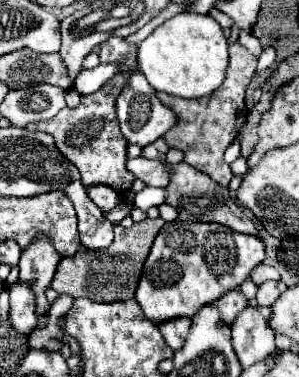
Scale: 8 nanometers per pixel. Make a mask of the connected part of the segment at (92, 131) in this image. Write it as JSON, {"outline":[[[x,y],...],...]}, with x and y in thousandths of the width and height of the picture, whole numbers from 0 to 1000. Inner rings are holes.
{"outline":[[[391,194],[365,210],[331,241],[271,257],[271,279],[258,289],[217,284],[171,321],[104,326],[97,347],[157,347],[177,358],[191,395],[211,416],[224,416],[271,459],[271,480],[284,496],[304,491],[365,491],[391,512],[438,501],[452,464],[425,454],[425,374],[398,353],[398,326],[385,305],[385,268],[398,257],[398,236],[411,236],[425,199]]]}

